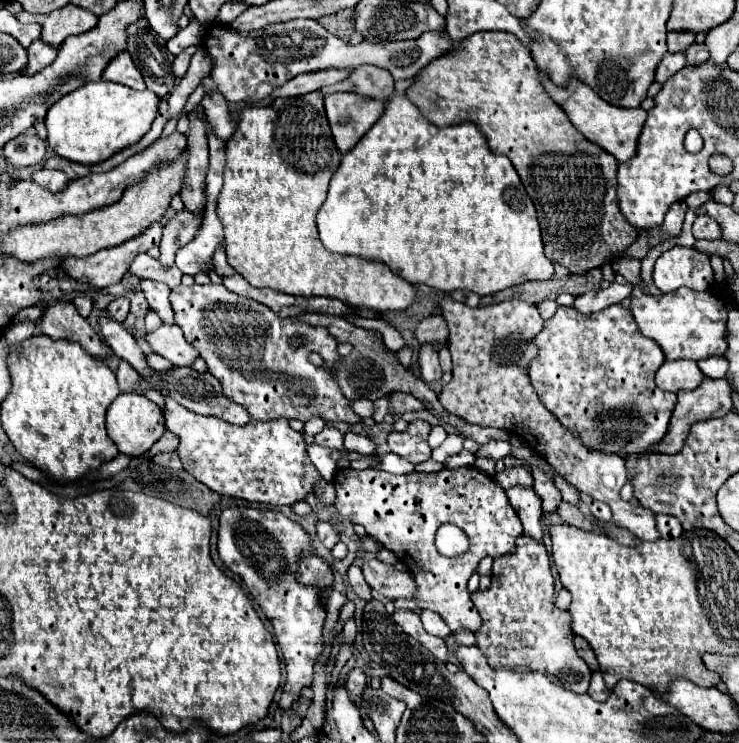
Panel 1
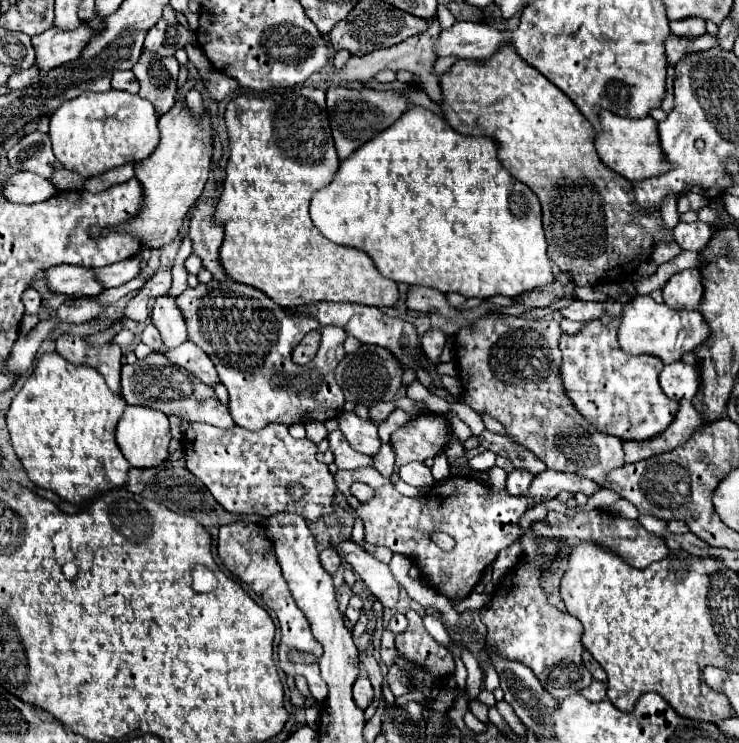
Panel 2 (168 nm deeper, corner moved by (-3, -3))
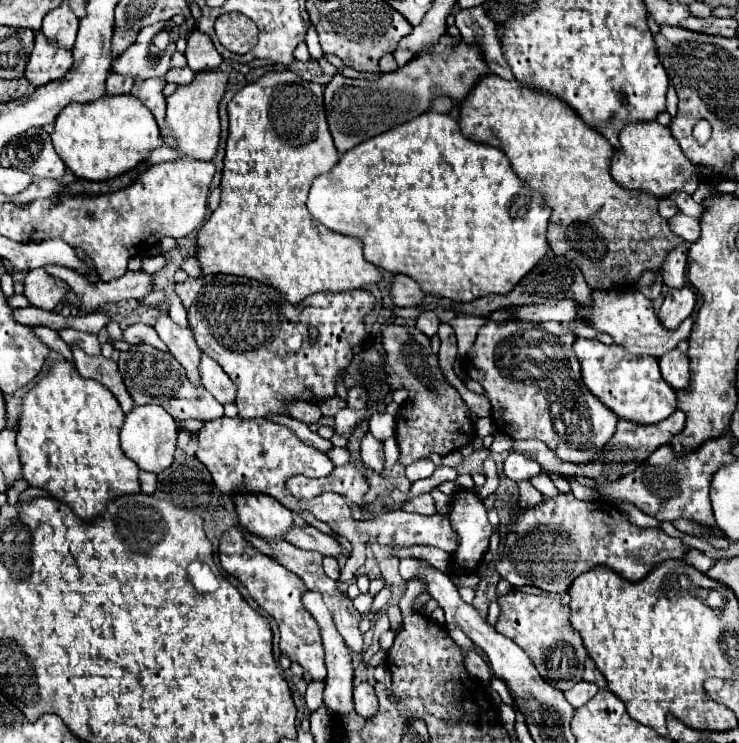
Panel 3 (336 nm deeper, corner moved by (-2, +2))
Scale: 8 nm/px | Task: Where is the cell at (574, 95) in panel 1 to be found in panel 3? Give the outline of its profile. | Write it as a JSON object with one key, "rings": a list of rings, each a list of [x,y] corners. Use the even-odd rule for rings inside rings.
{"rings":[[[636,121],[622,127],[620,135],[620,149],[614,151],[610,161],[610,173],[618,185],[626,189],[638,189],[654,193],[656,197],[666,197],[674,191],[684,191],[692,195],[698,187],[698,177],[694,165],[686,159],[680,145],[674,141],[668,127],[660,125],[658,121]]]}

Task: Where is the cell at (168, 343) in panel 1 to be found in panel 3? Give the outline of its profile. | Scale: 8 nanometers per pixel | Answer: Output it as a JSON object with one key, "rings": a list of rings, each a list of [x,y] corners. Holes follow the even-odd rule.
{"rings":[[[202,353],[202,357],[200,357],[198,371],[200,371],[202,385],[216,397],[216,401],[220,401],[220,403],[234,401],[234,397],[236,397],[234,383],[226,377],[222,367],[214,359],[210,359],[206,353]]]}

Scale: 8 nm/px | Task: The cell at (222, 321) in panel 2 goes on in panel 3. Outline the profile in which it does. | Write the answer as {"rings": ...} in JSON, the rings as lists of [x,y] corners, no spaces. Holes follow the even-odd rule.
{"rings":[[[204,275],[198,279],[190,277],[184,283],[176,283],[176,293],[188,313],[188,325],[196,337],[198,347],[202,349],[202,353],[212,357],[234,381],[238,389],[236,407],[240,419],[288,415],[288,403],[292,401],[320,403],[326,397],[336,397],[336,379],[350,363],[352,347],[368,339],[362,319],[374,307],[374,295],[370,291],[314,293],[306,297],[302,301],[302,309],[310,311],[310,317],[314,321],[312,327],[318,329],[318,339],[310,343],[306,335],[300,349],[296,353],[290,353],[290,303],[274,287],[236,275]]]}

